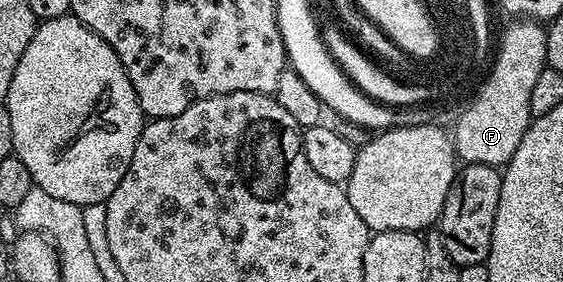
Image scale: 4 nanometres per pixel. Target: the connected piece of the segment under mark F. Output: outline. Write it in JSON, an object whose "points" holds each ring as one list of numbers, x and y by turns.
{"points":[[528,17,518,18,501,35,501,44,496,44,495,54,492,56,493,68,489,76,484,76,485,91,481,91,481,99,476,98,477,106,461,119,455,126,451,138,456,158,462,164,478,163,479,165,491,165,501,169,508,163,510,157,519,149,519,141,523,141,523,133,531,126,531,93,535,90,535,81,539,73,547,66,547,31,540,22]]}

